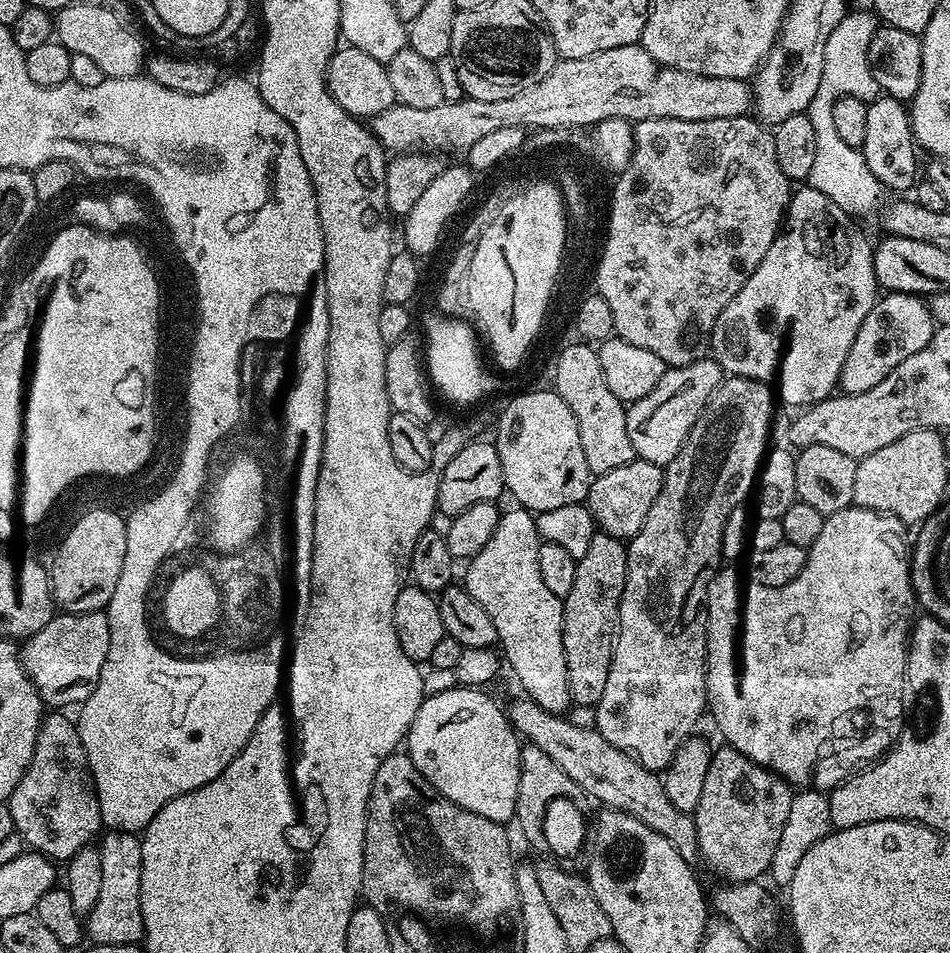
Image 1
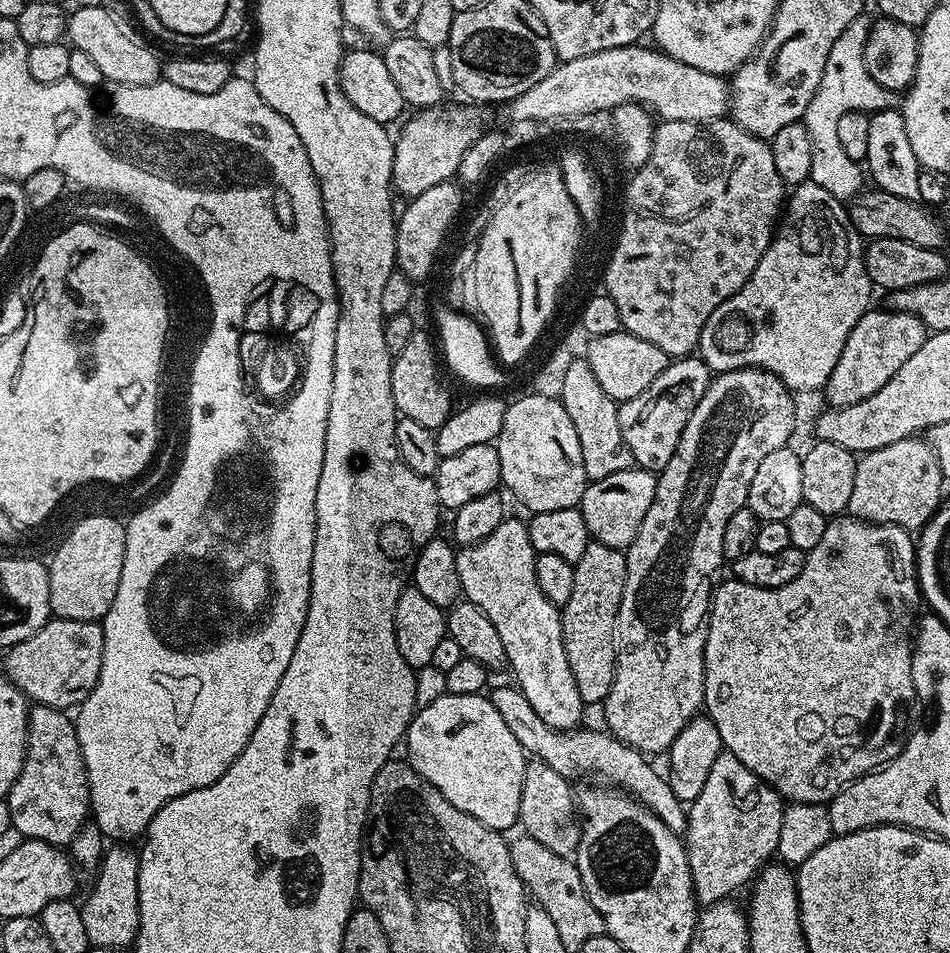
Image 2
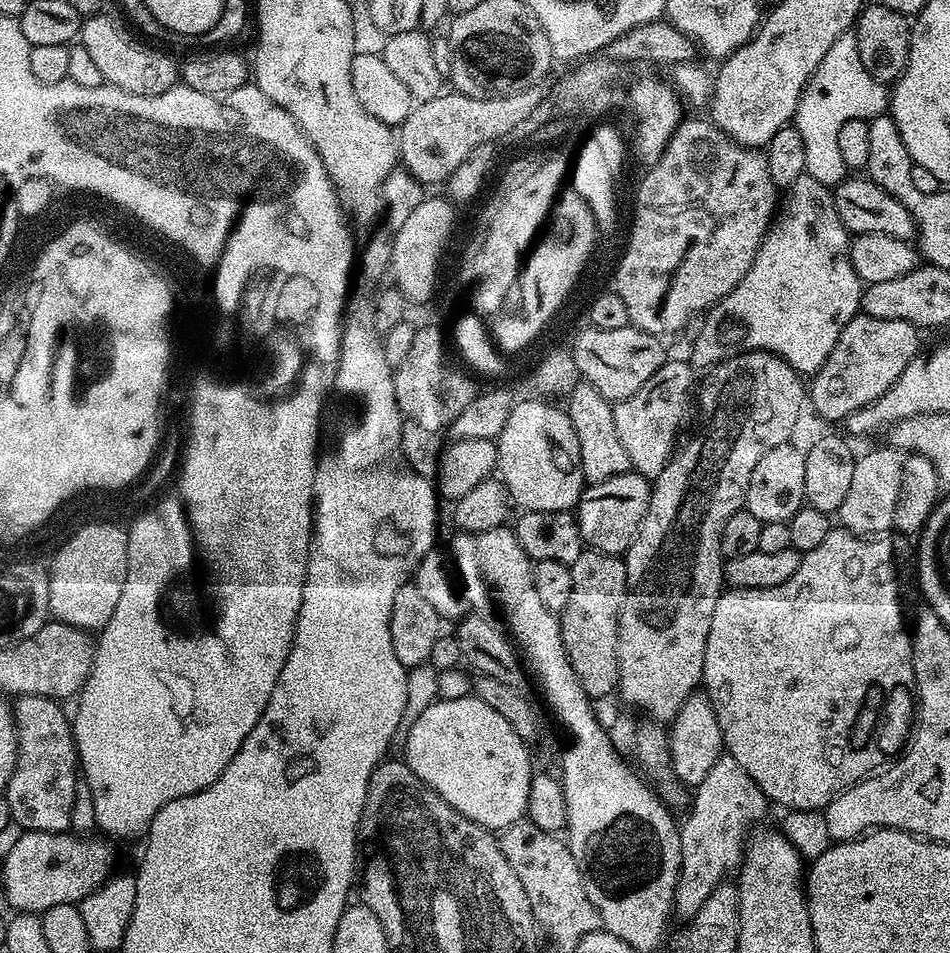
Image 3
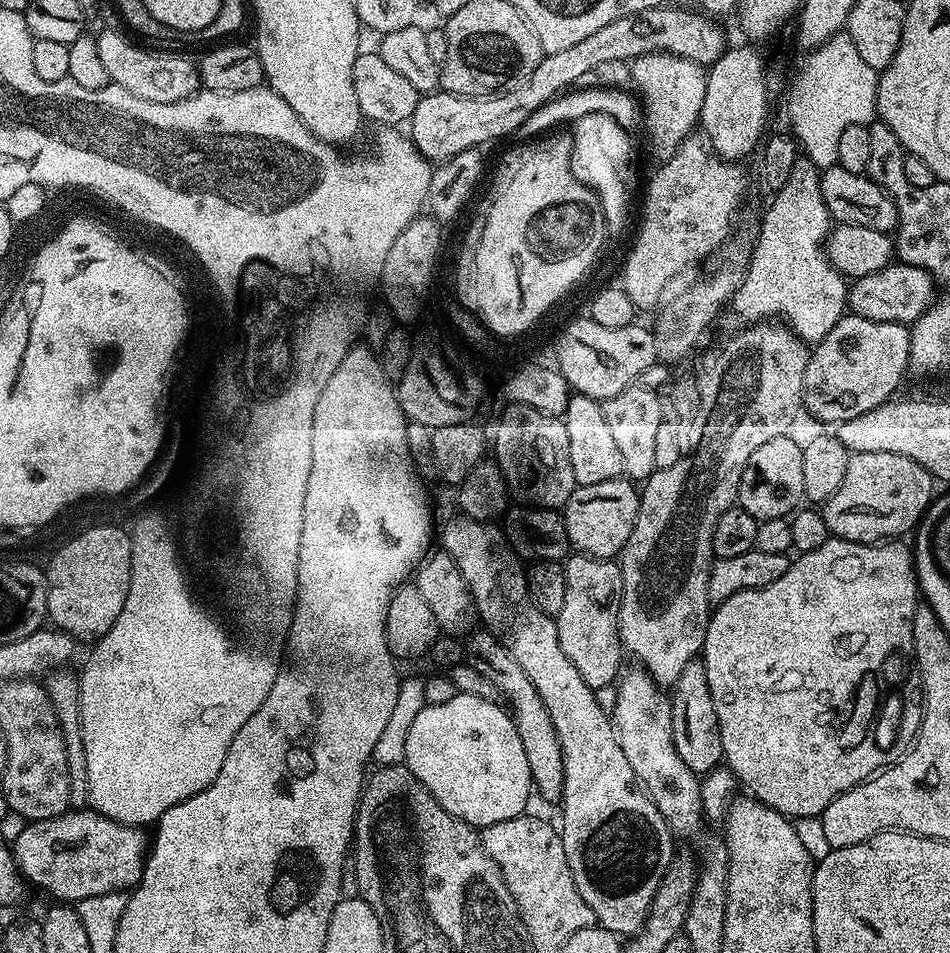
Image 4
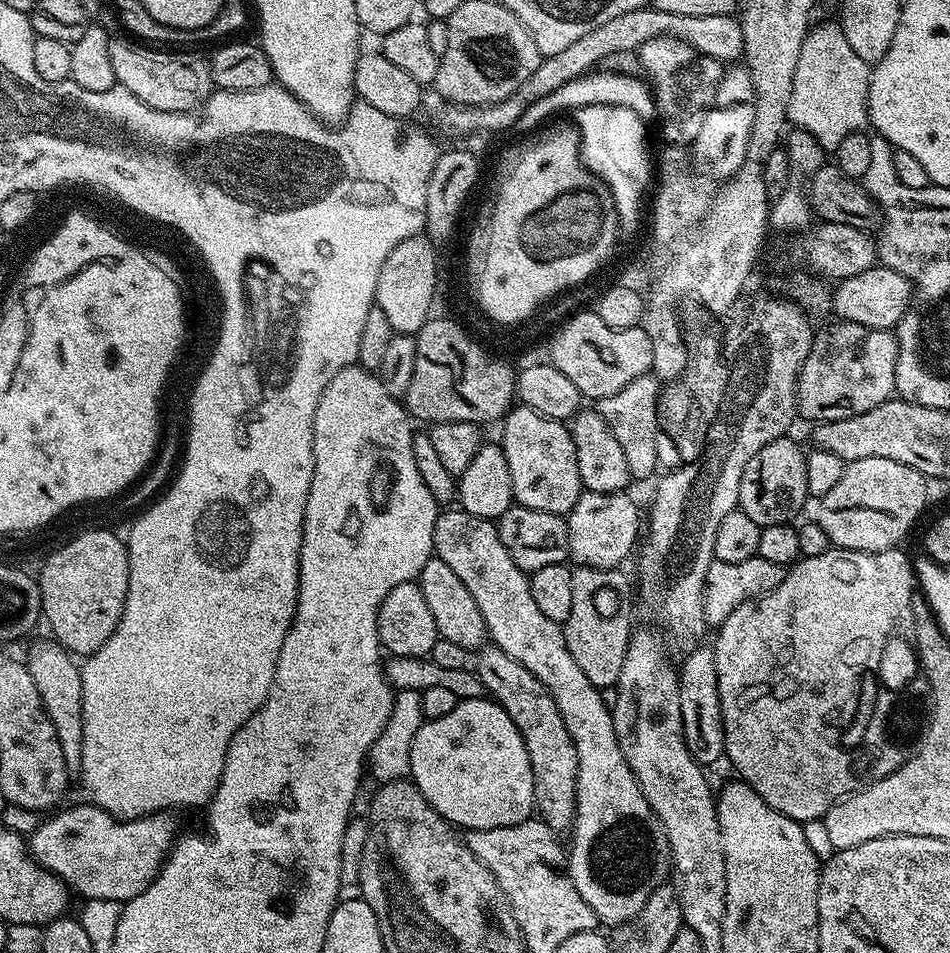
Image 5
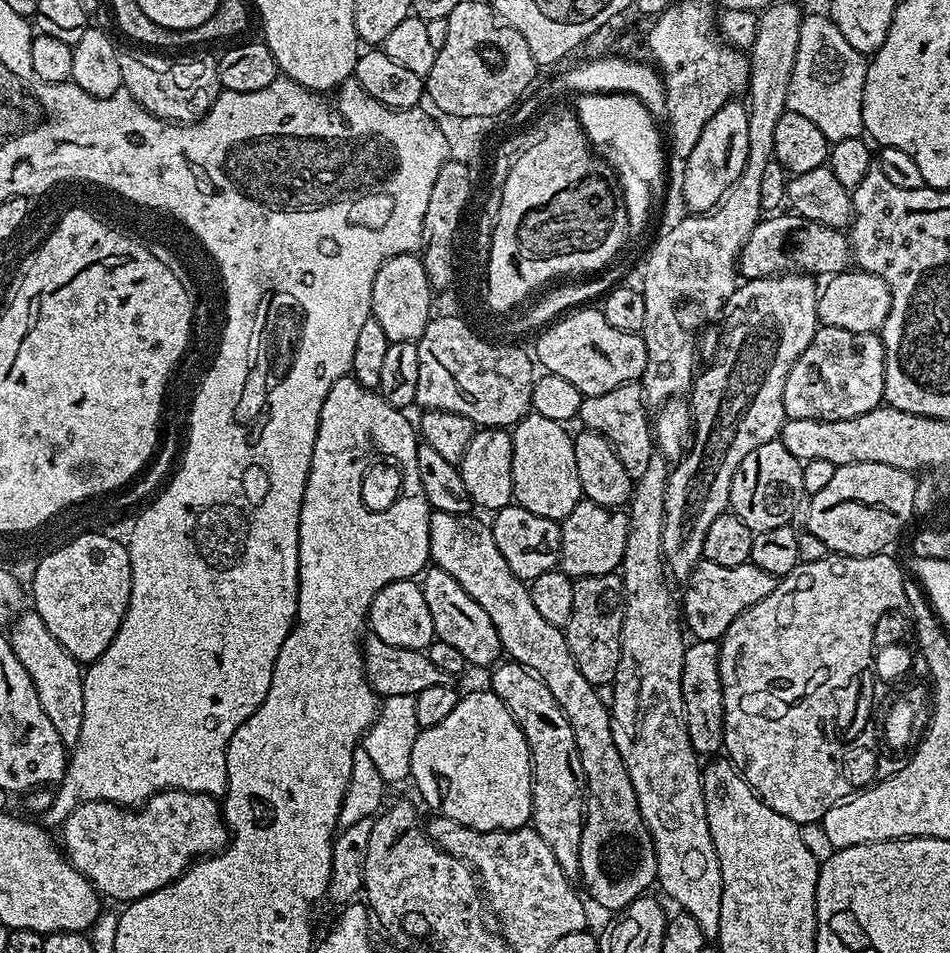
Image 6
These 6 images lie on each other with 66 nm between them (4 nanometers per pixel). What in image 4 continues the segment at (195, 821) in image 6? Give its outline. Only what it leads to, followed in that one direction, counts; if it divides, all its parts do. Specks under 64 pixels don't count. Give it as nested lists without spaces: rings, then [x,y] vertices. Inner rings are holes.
[[[69,810],[49,820],[25,823],[11,850],[21,877],[31,887],[49,892],[56,902],[79,902],[98,894],[131,890],[140,883],[150,848],[144,834],[144,828],[118,824],[95,810]]]

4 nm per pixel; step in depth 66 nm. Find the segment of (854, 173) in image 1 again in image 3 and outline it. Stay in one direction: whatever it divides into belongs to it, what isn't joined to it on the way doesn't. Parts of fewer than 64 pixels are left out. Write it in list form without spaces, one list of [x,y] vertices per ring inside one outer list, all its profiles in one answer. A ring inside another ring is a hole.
[[[855,31],[842,33],[834,46],[826,50],[826,58],[818,62],[818,70],[814,70],[796,107],[794,126],[798,134],[802,134],[802,143],[806,146],[806,175],[829,186],[839,184],[846,176],[842,154],[838,151],[838,130],[842,130],[842,122],[870,121],[885,115],[889,108],[889,89],[877,82],[866,66],[862,66]]]

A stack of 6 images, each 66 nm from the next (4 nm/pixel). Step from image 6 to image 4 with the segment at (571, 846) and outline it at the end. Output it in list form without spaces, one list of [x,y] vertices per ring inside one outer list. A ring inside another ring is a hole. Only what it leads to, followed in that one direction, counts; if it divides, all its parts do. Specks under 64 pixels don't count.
[[[487,630],[473,631],[467,637],[464,658],[470,666],[474,666],[474,670],[481,672],[485,678],[490,678],[501,697],[504,695],[508,699],[506,704],[516,723],[518,738],[522,738],[526,762],[530,762],[533,785],[546,799],[559,801],[564,795],[564,754],[558,734],[554,730],[554,722],[550,720],[550,714],[546,710],[546,702],[542,702],[534,682],[530,682],[526,670],[522,670],[522,666],[514,662],[504,643]]]

